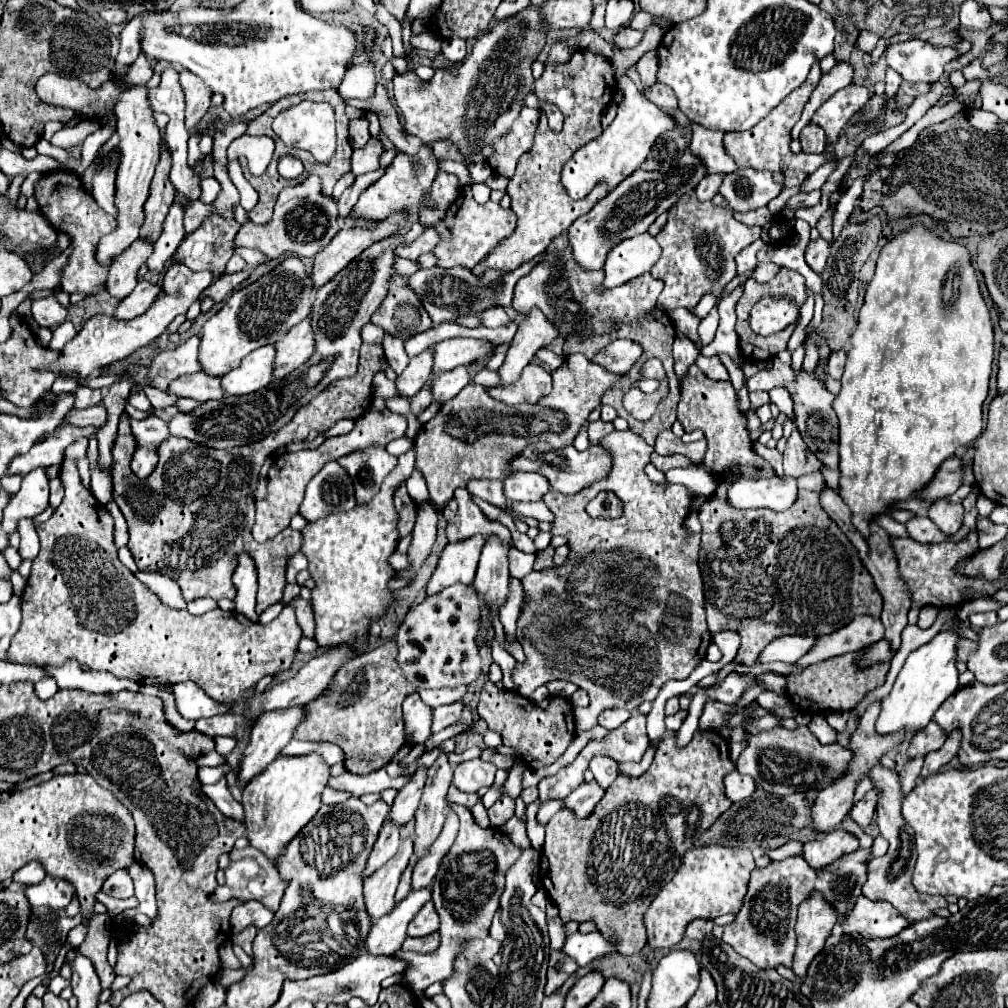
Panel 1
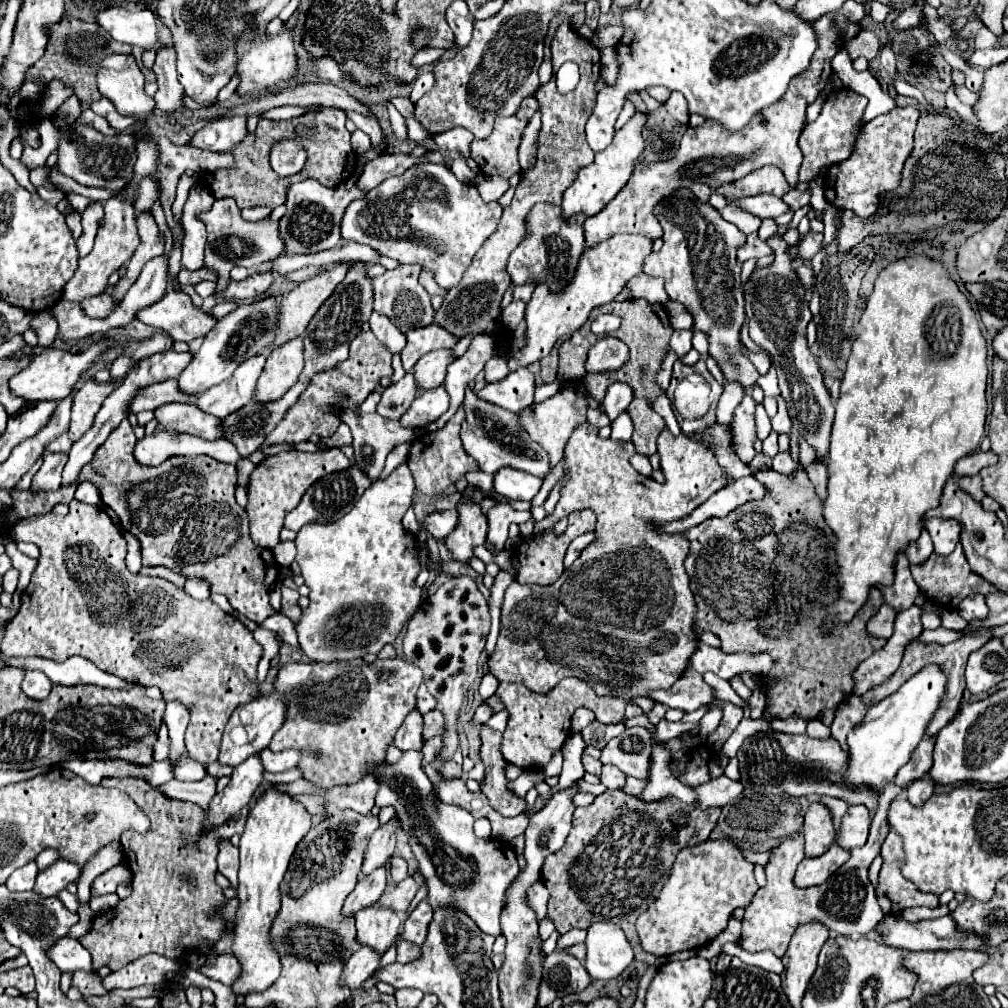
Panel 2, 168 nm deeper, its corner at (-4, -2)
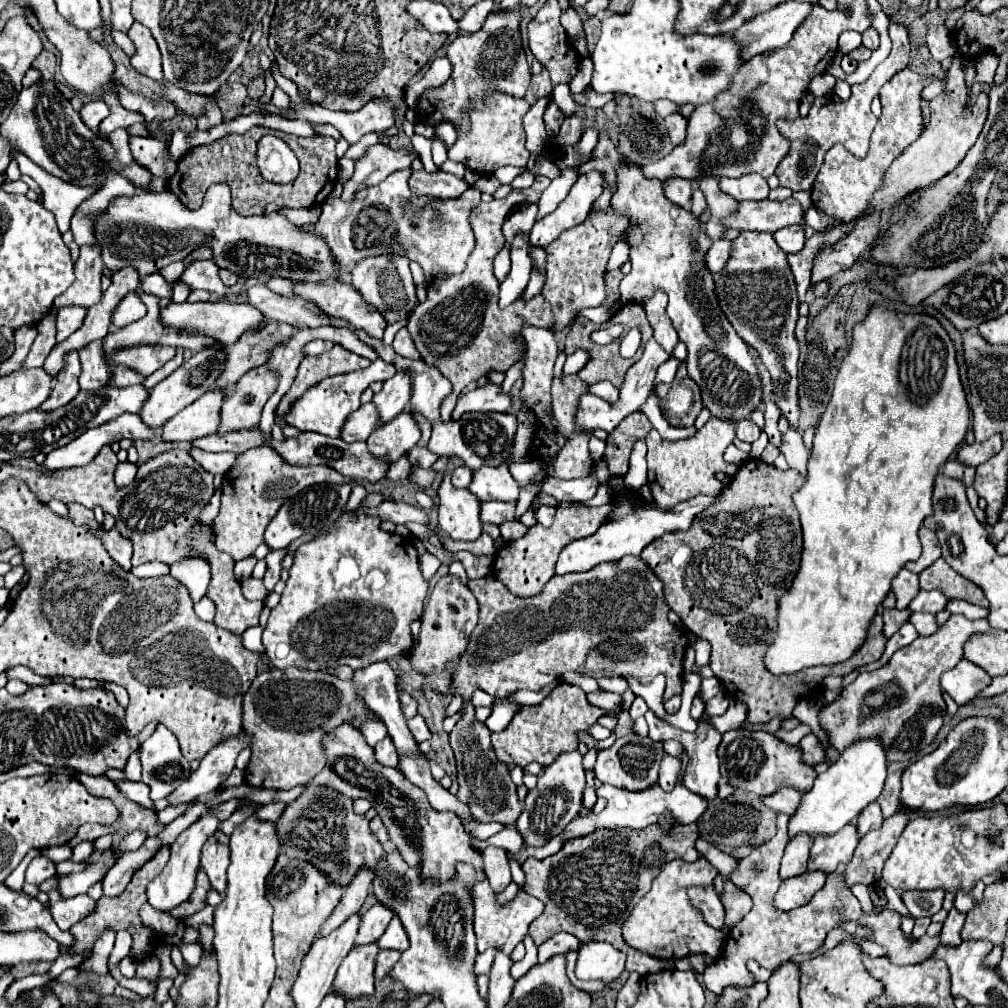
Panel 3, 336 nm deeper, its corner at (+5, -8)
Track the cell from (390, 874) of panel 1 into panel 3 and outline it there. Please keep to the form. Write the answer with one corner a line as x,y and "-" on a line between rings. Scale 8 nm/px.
377,944
353,948
341,962
331,990
337,990
337,994
345,994
345,1002
373,996
373,962
377,952

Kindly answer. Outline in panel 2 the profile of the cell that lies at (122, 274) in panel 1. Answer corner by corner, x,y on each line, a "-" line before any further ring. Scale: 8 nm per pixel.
102,292
102,294
98,294
98,296
90,296
90,298
82,300
80,304
82,304
86,316
90,316
90,318
104,318
104,316
108,316
114,308
118,308
120,302
116,302
114,298
110,298
110,292

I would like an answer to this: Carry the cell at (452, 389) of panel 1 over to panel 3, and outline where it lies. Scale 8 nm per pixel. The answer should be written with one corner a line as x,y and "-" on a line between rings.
401,412
393,422
373,430
373,434
367,438
369,454
393,464
417,444
419,436
421,432
411,412

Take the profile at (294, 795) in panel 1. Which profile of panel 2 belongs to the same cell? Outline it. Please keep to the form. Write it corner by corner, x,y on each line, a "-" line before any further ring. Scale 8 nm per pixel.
278,784
266,788
250,804
246,828
244,828
242,838
240,838
240,874
238,874
238,888
236,888
236,896
240,898
240,908
236,912
236,928
234,928
234,946
232,946
232,950
234,950
236,958
242,964
242,974
232,984
234,994
266,990
280,976
280,960
278,960
278,954
274,952
274,948
270,944
268,932
270,932
272,920
276,918
276,914
280,910
280,882
284,880
284,874
288,870
290,858
292,858
298,842
308,834
310,828
312,828
312,814
306,812
306,808
302,804
298,804
298,800
294,800
292,794
280,792

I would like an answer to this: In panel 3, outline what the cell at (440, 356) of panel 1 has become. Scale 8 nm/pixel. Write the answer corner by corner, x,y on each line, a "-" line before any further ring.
399,372
387,382
383,382
383,388
377,394
373,394
371,400
377,408
379,424
387,424
399,412
403,412
403,408
409,404
409,396
411,396
411,380
405,372

